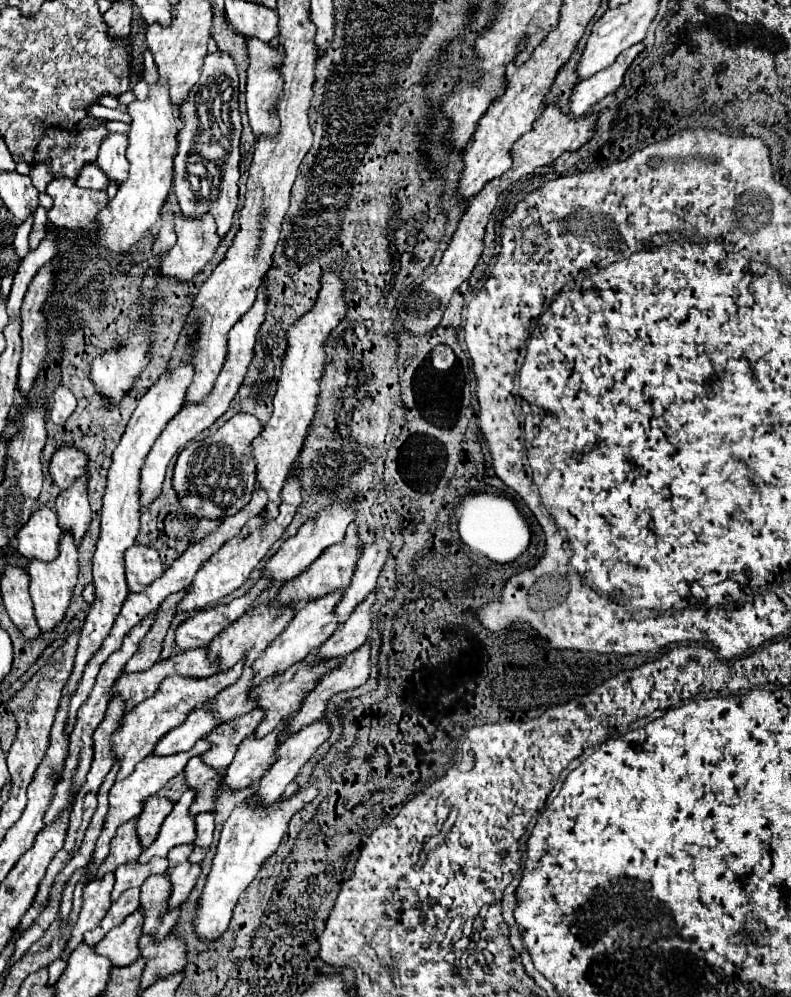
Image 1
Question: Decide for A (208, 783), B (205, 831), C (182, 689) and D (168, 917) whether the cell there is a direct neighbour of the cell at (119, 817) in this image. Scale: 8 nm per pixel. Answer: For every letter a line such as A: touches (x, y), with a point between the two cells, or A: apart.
A: touches (190, 759)
B: apart
C: touches (135, 767)
D: apart

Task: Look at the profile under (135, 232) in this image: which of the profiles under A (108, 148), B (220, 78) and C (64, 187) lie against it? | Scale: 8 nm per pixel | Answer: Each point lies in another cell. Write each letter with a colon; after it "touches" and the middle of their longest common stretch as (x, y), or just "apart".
A: touches (127, 160)
B: touches (175, 153)
C: touches (97, 215)

